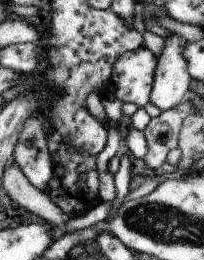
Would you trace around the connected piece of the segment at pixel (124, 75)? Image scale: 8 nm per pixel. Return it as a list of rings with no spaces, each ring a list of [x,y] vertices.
[[[142,46],[128,50],[114,63],[112,93],[122,102],[138,107],[151,102],[158,56]]]

